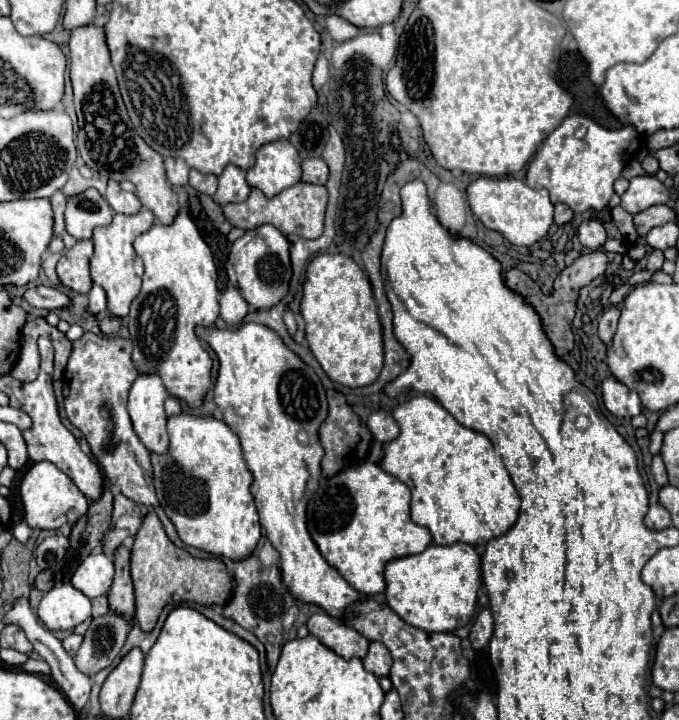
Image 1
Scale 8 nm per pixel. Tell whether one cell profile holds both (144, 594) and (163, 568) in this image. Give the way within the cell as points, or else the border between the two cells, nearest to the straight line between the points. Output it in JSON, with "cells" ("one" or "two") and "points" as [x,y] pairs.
{"cells":"one","points":[[144,592]]}

